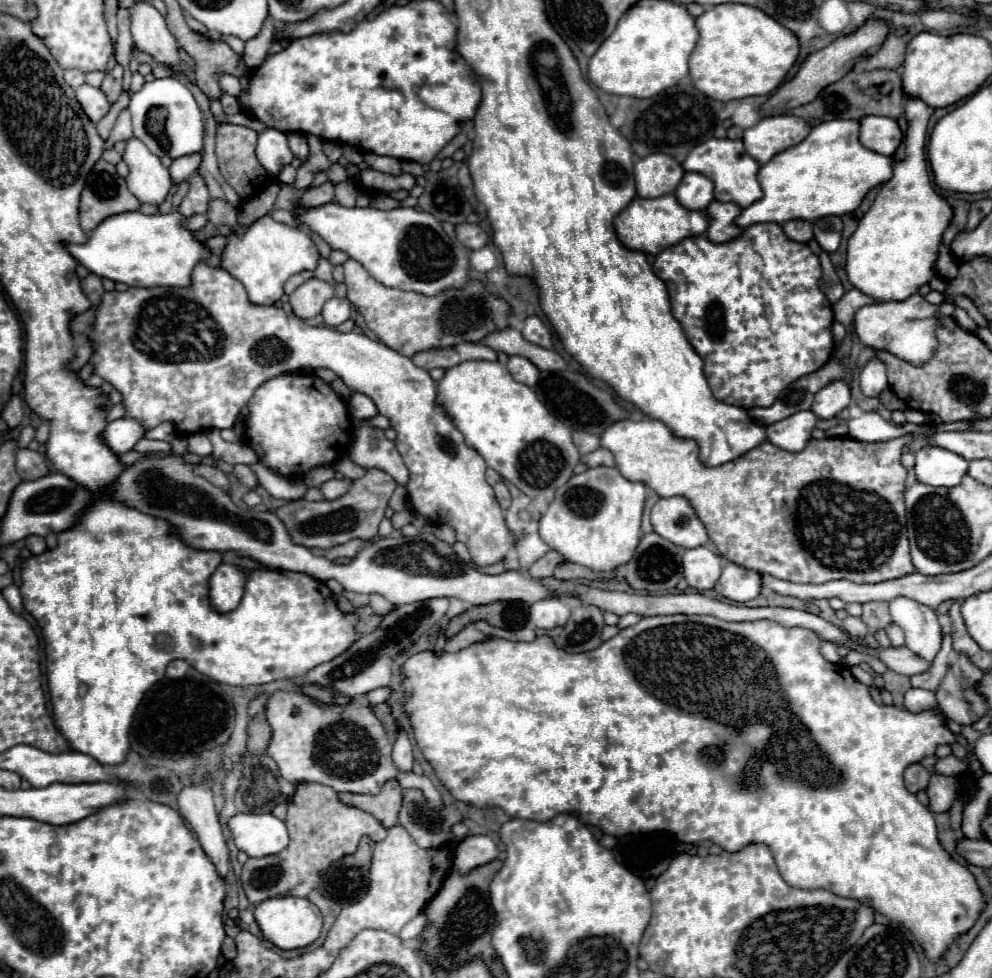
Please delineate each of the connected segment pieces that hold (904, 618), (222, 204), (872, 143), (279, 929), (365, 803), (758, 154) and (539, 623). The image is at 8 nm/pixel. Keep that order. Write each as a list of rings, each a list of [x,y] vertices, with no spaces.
[[[905,598],[891,600],[889,612],[891,620],[905,632],[905,646],[933,664],[943,640],[935,612],[931,608],[925,608],[923,604],[917,604],[915,600]]]
[[[209,200],[207,220],[213,222],[215,226],[235,228],[237,226],[237,210],[225,200]]]
[[[887,116],[861,118],[861,144],[877,154],[893,156],[903,142],[903,132],[897,120]]]
[[[285,896],[285,898],[273,898],[273,900],[263,900],[255,908],[255,920],[263,932],[263,936],[279,946],[281,950],[295,950],[295,948],[305,948],[313,944],[323,926],[323,916],[319,908],[309,902],[307,898],[295,898],[295,896]]]
[[[387,780],[377,796],[343,792],[343,794],[339,794],[339,798],[345,804],[353,804],[353,806],[377,816],[377,820],[385,828],[391,828],[391,826],[397,824],[397,816],[399,816],[399,810],[401,810],[403,794],[401,794],[401,786],[399,786],[397,780]]]
[[[771,116],[759,120],[743,134],[743,144],[749,156],[759,164],[767,164],[779,152],[797,146],[811,132],[811,126],[797,116]]]
[[[545,598],[539,600],[535,604],[531,604],[529,610],[529,622],[535,628],[543,628],[543,630],[551,630],[557,626],[563,626],[569,620],[569,604],[557,598]]]

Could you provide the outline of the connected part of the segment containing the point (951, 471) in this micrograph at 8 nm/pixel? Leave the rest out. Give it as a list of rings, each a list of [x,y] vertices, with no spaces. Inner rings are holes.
[[[923,446],[915,458],[917,480],[931,486],[953,488],[961,482],[969,468],[969,462],[963,456],[937,446]]]

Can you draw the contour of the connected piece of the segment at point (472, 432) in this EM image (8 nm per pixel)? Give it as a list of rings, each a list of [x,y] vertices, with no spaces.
[[[469,360],[465,364],[449,368],[439,380],[437,398],[445,406],[445,412],[449,412],[449,418],[465,436],[465,442],[483,456],[487,466],[497,470],[505,480],[515,484],[523,494],[531,498],[543,498],[551,502],[555,490],[571,480],[573,468],[581,462],[581,454],[573,442],[573,430],[551,414],[551,409],[537,396],[536,388],[529,388],[513,380],[509,370],[499,362]]]

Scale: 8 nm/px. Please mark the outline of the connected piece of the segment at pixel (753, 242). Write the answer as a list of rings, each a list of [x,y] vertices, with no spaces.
[[[753,224],[745,232],[723,244],[713,244],[707,236],[685,238],[683,242],[657,254],[653,272],[665,282],[671,298],[671,312],[681,324],[687,340],[703,358],[703,372],[721,402],[753,408],[771,406],[775,398],[795,380],[821,368],[833,352],[833,310],[819,288],[821,264],[807,244],[789,240],[779,224]]]

